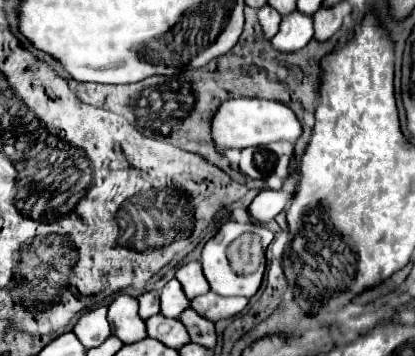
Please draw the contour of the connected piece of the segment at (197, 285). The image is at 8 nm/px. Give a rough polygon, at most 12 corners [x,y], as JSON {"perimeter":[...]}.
{"perimeter":[[187,262],[177,270],[189,300],[209,292],[201,262]]}

